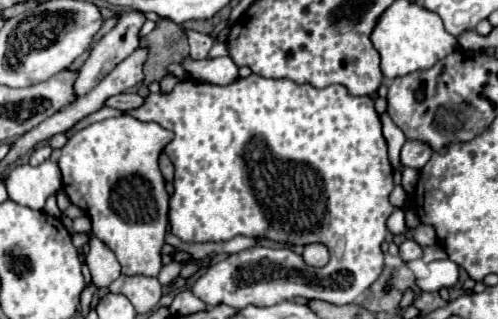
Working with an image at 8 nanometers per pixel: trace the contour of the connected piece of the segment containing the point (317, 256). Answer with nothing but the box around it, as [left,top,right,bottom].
[303,242,329,266]

